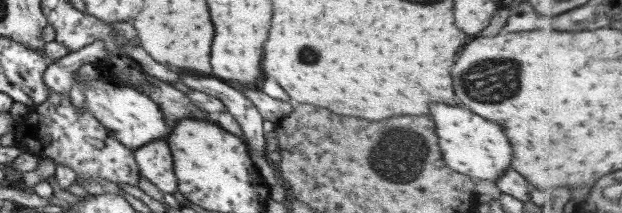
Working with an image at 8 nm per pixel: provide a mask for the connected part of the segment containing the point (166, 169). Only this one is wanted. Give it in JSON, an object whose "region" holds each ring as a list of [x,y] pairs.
{"region":[[[168,138],[150,141],[134,150],[134,158],[138,163],[140,175],[146,177],[164,194],[178,191],[178,181],[174,174],[172,153],[168,146]]]}

